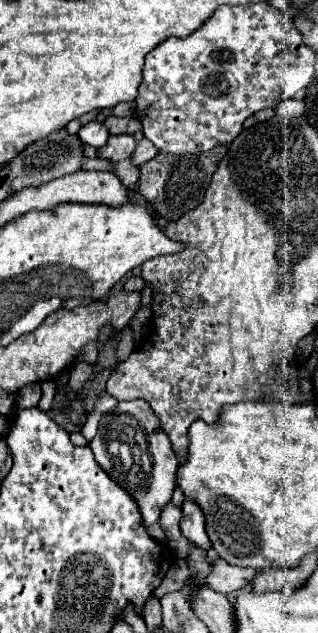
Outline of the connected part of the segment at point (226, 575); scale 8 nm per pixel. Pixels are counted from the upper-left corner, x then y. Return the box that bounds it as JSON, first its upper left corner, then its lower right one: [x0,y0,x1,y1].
[206,560,256,594]

